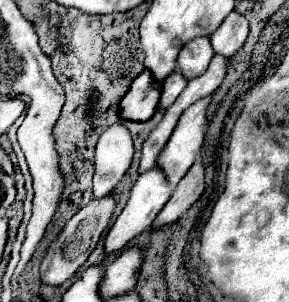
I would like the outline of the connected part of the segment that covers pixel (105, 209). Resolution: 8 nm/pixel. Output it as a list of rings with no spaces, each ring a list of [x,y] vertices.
[[[112,194],[104,196],[104,198],[94,198],[94,202],[90,202],[90,206],[86,206],[84,210],[78,210],[68,224],[64,226],[64,230],[56,236],[56,240],[50,244],[42,264],[40,264],[40,280],[46,286],[60,286],[64,284],[68,278],[72,278],[76,274],[76,270],[86,262],[86,258],[90,256],[90,252],[96,248],[112,212],[116,208],[116,200],[112,198]]]

